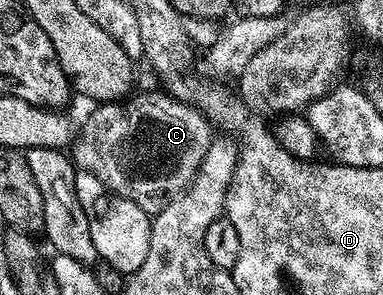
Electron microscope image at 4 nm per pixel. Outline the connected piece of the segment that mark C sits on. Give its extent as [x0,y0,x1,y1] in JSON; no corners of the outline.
[72,92,212,216]

